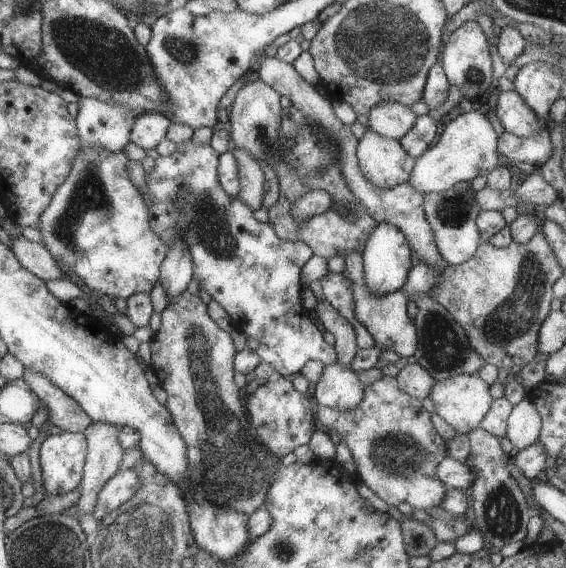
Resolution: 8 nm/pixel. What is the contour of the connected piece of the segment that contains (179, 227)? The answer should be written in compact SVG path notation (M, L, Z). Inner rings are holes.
M192 140L177 144L177 151L171 156L160 156L156 168L148 180L148 200L151 229L167 244L178 233L189 246L194 261L194 274L199 286L209 292L212 299L219 302L229 314L232 326L256 338L260 347L257 353L262 361L270 363L282 376L291 378L300 373L308 361L320 361L325 366L338 362L334 345L324 341L323 332L310 320L309 314L300 303L301 268L308 262L314 251L304 241L283 241L268 223L261 223L254 218L253 210L238 198L226 194L219 181L219 154L208 145L197 145ZM180 187L187 188L187 197L181 207L175 200Z

